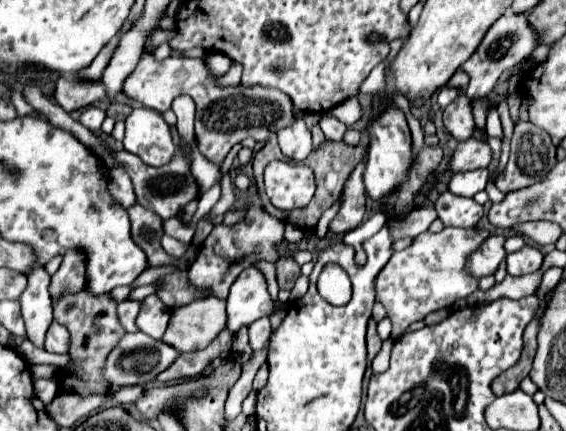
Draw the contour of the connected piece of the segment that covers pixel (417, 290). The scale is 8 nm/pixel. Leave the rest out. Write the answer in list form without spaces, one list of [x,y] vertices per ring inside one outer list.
[[[445,226],[441,232],[433,234],[433,232],[423,232],[419,236],[413,238],[413,244],[407,246],[401,252],[395,252],[389,258],[389,264],[385,264],[385,268],[379,272],[377,282],[375,282],[375,290],[377,290],[377,300],[385,306],[387,316],[393,322],[393,332],[391,338],[397,340],[399,336],[405,334],[405,330],[413,324],[423,320],[427,314],[437,312],[441,308],[449,308],[453,306],[457,300],[467,298],[471,292],[475,292],[479,288],[479,278],[469,276],[469,272],[465,270],[465,264],[469,260],[469,256],[489,238],[487,230],[481,228],[449,228]]]

